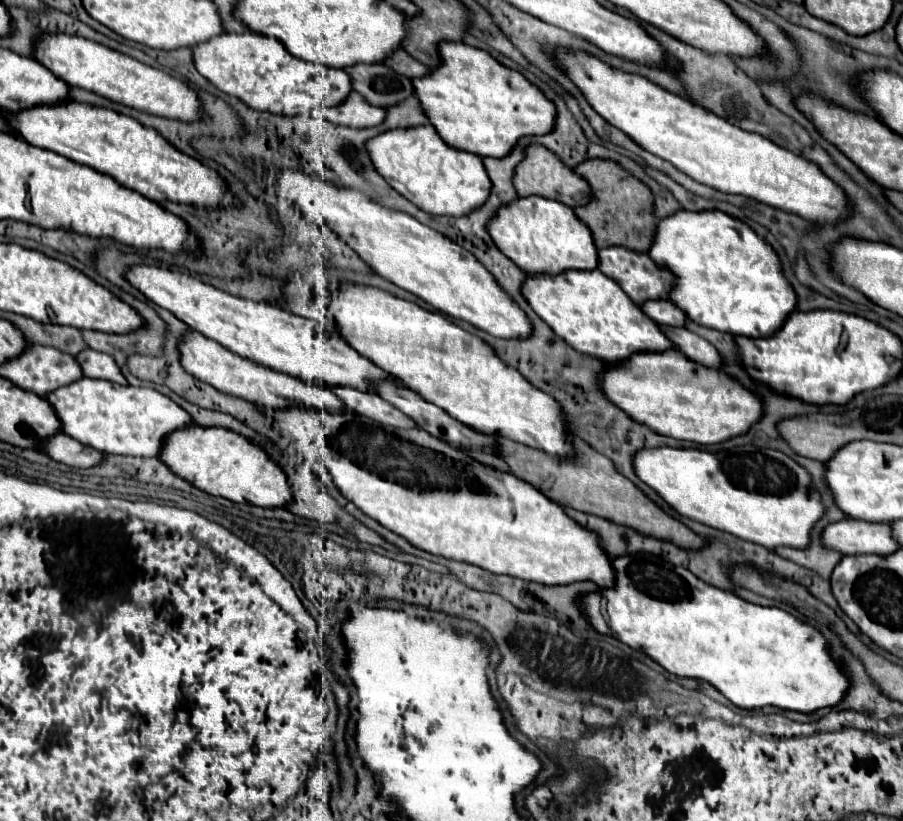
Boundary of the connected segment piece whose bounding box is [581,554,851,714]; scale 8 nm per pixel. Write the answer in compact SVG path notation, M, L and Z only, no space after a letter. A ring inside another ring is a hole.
M653 554L615 558L613 568L617 572L615 588L581 598L583 612L589 620L593 620L593 628L599 634L619 638L627 646L645 652L675 676L709 682L739 708L751 710L777 706L783 710L809 714L825 706L837 706L845 698L851 680L847 672L833 660L827 638L815 626L791 616L781 608L757 606L729 590L709 586L693 576L687 568L673 564L669 568L669 562L663 562Z

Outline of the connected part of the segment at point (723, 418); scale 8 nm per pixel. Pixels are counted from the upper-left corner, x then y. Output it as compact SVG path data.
M665 350L665 352L641 352L631 356L619 366L609 368L603 374L603 392L623 408L633 420L647 424L655 432L679 440L691 440L697 444L719 444L733 436L747 434L753 424L763 418L763 400L755 392L741 386L733 376L723 372L721 368L707 368L689 360L681 350Z

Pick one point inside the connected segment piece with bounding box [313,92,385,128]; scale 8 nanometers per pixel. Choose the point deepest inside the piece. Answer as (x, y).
(356, 111)

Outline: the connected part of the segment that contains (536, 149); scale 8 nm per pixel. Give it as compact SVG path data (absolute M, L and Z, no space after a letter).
M531 144L527 148L525 160L515 170L513 184L515 184L517 192L519 192L519 196L533 196L533 194L537 194L537 196L543 196L543 198L549 198L549 200L559 200L559 202L567 204L569 208L583 206L593 196L589 182L585 178L581 178L573 168L565 166L555 152L551 152L549 148L545 148L541 144Z

